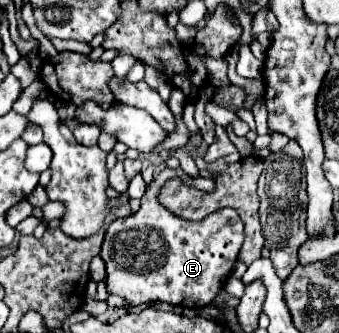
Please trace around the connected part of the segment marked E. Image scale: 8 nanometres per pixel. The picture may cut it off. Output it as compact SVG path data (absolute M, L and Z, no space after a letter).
M164 168L146 188L140 210L128 218L118 218L108 226L100 256L106 262L108 292L118 294L132 304L160 300L200 310L212 302L234 268L244 242L244 224L232 208L216 210L200 222L186 222L184 218L176 218L176 214L168 214L168 210L156 202L156 194L160 194L160 186L174 176L198 190L214 190L216 186L212 178L192 178L180 168Z

